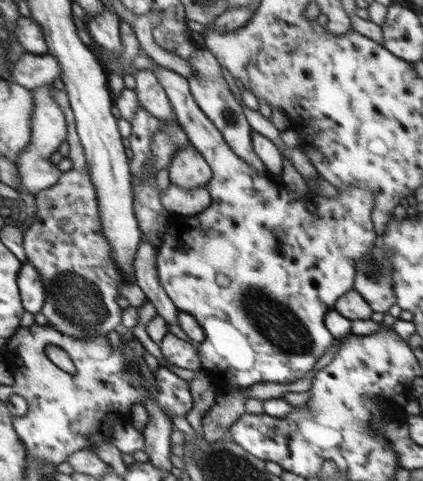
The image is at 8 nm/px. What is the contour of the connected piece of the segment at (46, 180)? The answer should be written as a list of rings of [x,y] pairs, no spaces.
[[[44,85],[31,90],[35,102],[32,115],[32,140],[30,145],[26,147],[26,151],[20,153],[20,157],[17,158],[16,162],[21,185],[33,195],[54,186],[63,173],[58,169],[57,165],[50,161],[51,155],[58,150],[62,142],[67,138],[67,122],[61,106],[51,95],[52,87],[53,85]]]

